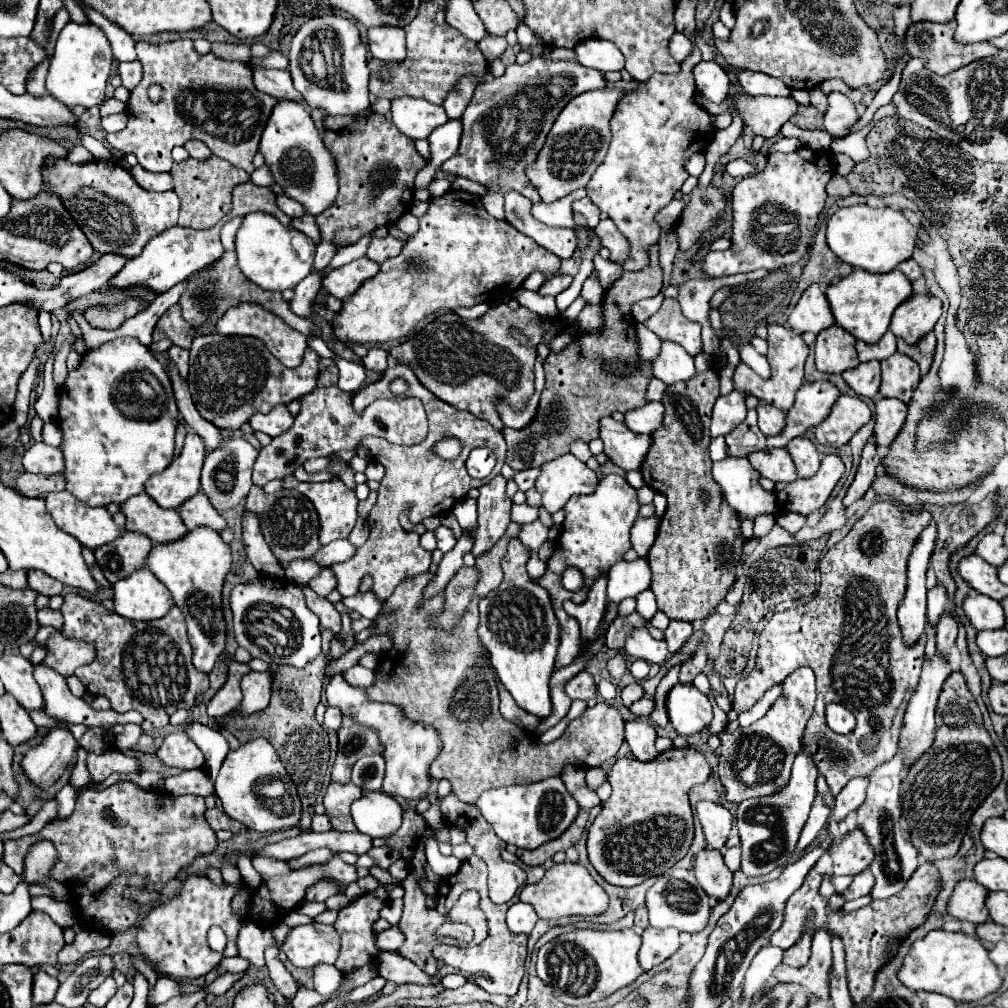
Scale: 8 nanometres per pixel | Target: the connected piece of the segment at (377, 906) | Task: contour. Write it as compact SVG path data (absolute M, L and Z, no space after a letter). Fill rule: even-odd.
M380 886L378 890L374 892L368 892L364 896L360 896L358 900L354 900L348 908L340 910L338 912L338 920L334 924L335 930L340 935L341 947L340 947L340 956L336 960L336 968L340 972L352 972L352 970L358 970L370 962L376 960L378 952L376 950L376 934L374 934L374 922L380 918L380 910L384 908L384 902L388 900L388 892ZM372 929L372 930L370 930Z

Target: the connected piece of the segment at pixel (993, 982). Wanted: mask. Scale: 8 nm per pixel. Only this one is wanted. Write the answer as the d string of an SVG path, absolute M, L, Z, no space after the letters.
M934 930L912 944L900 970L900 982L914 992L938 992L956 1002L978 1002L984 996L998 992L1002 976L998 974L996 964L988 958L988 950L980 940L962 932Z

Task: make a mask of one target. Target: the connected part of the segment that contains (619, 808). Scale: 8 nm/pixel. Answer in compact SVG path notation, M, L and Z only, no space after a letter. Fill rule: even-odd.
M670 748L650 762L620 758L608 774L612 796L588 832L588 856L596 872L614 886L636 886L682 860L694 838L688 792L710 778L710 764L696 748ZM678 840L684 842L678 844Z

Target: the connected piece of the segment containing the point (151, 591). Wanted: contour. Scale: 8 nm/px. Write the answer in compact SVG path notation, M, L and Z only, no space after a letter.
M150 570L134 572L114 584L114 610L128 620L160 620L172 606L174 600L168 588Z

